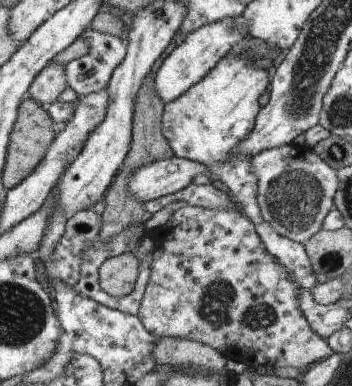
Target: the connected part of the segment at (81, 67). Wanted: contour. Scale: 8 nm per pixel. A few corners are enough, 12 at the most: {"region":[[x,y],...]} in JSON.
{"region":[[88,27],[89,53],[64,66],[78,97],[104,91],[126,41]]}

